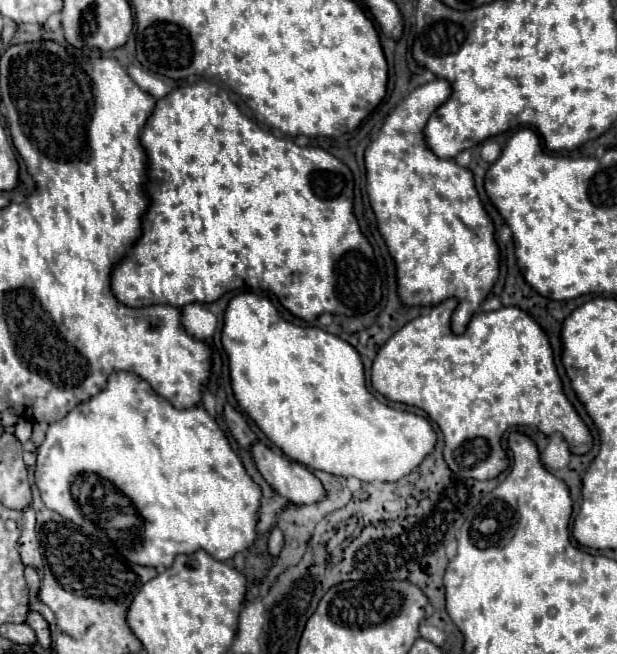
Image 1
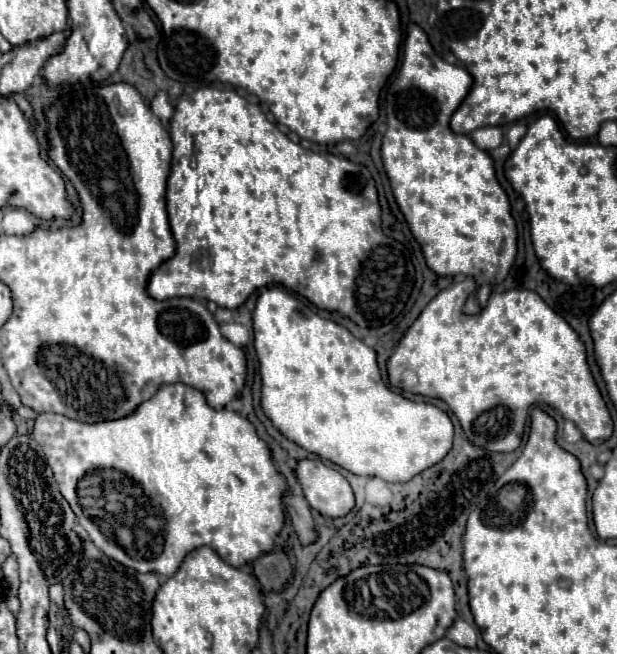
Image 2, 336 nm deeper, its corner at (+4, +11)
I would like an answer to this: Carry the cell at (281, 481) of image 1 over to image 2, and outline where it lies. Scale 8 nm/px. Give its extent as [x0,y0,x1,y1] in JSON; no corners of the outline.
[294,459,354,517]

